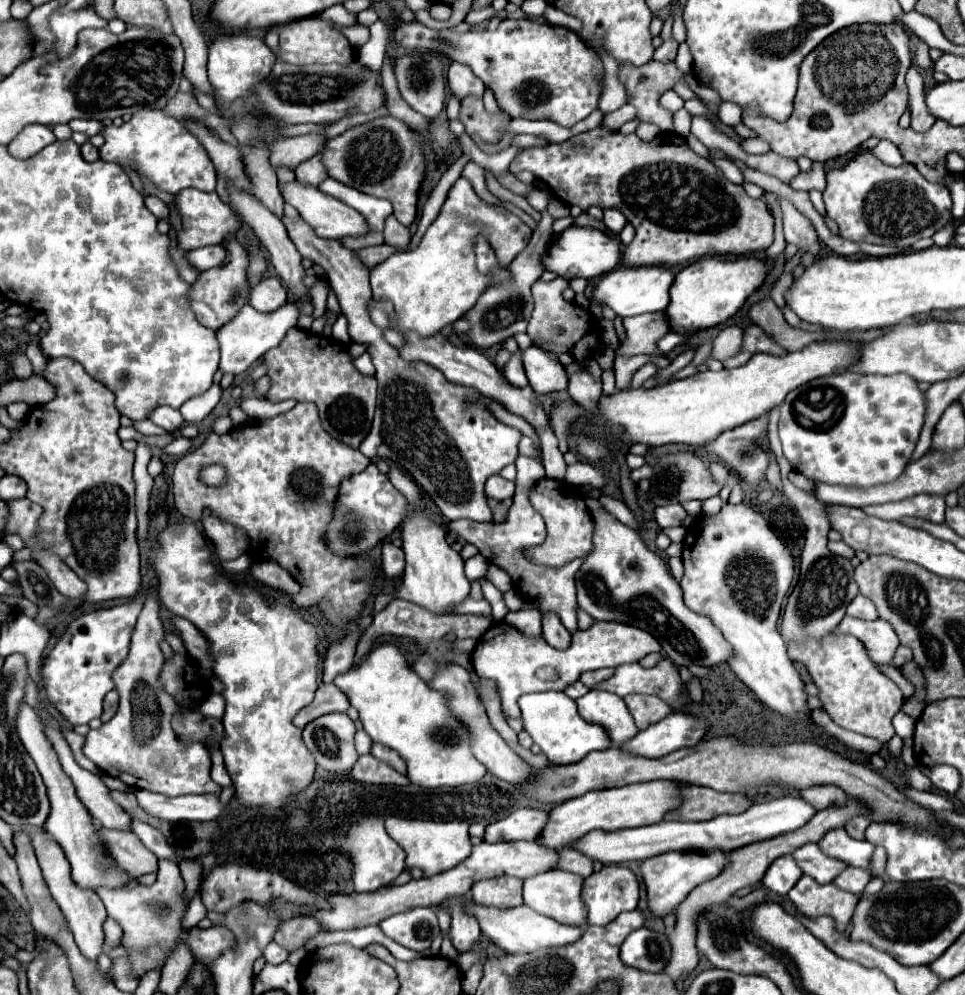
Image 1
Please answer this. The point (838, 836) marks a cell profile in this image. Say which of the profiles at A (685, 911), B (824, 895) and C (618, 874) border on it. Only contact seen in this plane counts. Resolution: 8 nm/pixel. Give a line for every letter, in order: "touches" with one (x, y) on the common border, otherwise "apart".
A: touches (829, 829)
B: apart
C: apart

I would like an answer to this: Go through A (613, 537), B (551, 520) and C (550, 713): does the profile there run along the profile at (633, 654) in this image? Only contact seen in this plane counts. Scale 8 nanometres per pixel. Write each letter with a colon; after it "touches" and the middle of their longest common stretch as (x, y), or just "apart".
A: touches (637, 627)
B: apart
C: touches (533, 692)

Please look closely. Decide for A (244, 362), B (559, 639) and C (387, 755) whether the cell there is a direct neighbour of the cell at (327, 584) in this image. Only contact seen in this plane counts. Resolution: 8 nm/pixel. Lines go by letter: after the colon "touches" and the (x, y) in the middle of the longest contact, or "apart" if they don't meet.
A: apart
B: apart
C: apart

